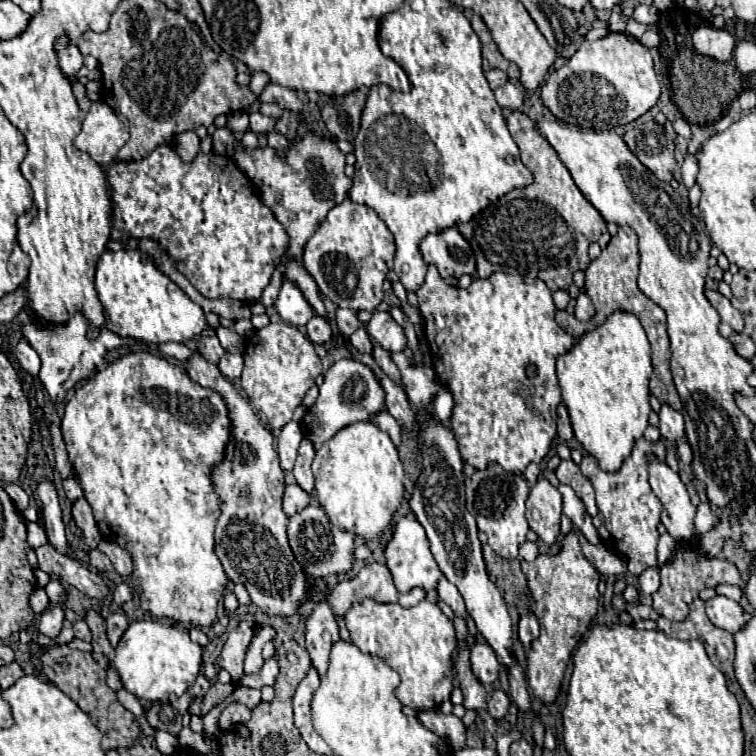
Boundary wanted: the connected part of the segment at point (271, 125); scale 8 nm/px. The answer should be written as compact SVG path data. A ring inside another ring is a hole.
M253 111L249 117L251 117L249 129L255 131L255 133L271 133L275 129L277 121L273 117L267 117L267 115L259 113L259 111Z

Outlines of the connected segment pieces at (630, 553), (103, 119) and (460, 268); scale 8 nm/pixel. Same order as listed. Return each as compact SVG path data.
M641 437L639 441L635 441L631 455L623 461L621 469L617 471L603 471L597 459L589 453L583 455L583 461L581 461L581 471L591 481L597 495L599 515L593 517L593 525L597 527L603 545L609 551L615 551L627 559L631 575L639 575L643 569L657 565L655 549L659 541L657 525L659 525L659 515L661 515L661 503L647 483L647 463L651 459L663 461L665 445L661 441L647 443Z
M93 101L89 113L83 119L81 133L73 145L85 151L99 165L109 165L117 159L117 151L129 139L129 123L123 115L115 113L103 101Z
M457 227L429 233L421 241L421 253L425 263L431 263L439 269L441 277L461 277L463 273L475 273L473 251L469 243L461 237Z

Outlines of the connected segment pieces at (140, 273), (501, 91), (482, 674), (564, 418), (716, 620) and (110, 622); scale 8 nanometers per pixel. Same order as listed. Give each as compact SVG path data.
M139 249L105 251L97 261L95 289L105 311L105 327L119 337L133 337L157 345L169 341L187 343L207 327L201 307L197 307Z
M505 83L503 87L495 89L495 99L505 109L519 109L523 105L523 89L515 87L513 83Z
M473 645L471 649L471 669L475 673L475 677L483 683L483 685L491 685L493 681L497 681L499 677L499 669L501 663L495 655L495 651L491 651L489 645Z
M563 403L557 407L557 429L559 429L559 437L561 437L563 441L573 439L573 427L571 427L571 419L569 419L567 407L565 407Z
M715 595L713 599L705 601L705 613L715 627L725 629L729 633L739 631L749 621L749 613L737 601L731 601L721 595Z
M115 612L111 613L111 615L105 619L105 623L107 623L107 637L109 637L109 641L111 641L111 647L117 647L117 643L119 643L119 639L121 639L121 635L125 633L129 621L125 619L124 614Z

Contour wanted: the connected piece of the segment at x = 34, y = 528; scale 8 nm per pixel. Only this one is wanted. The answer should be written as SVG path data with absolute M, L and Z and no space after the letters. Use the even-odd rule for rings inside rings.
M29 523L29 525L27 525L27 543L29 543L33 549L41 547L43 543L47 543L45 531L43 531L37 523Z

